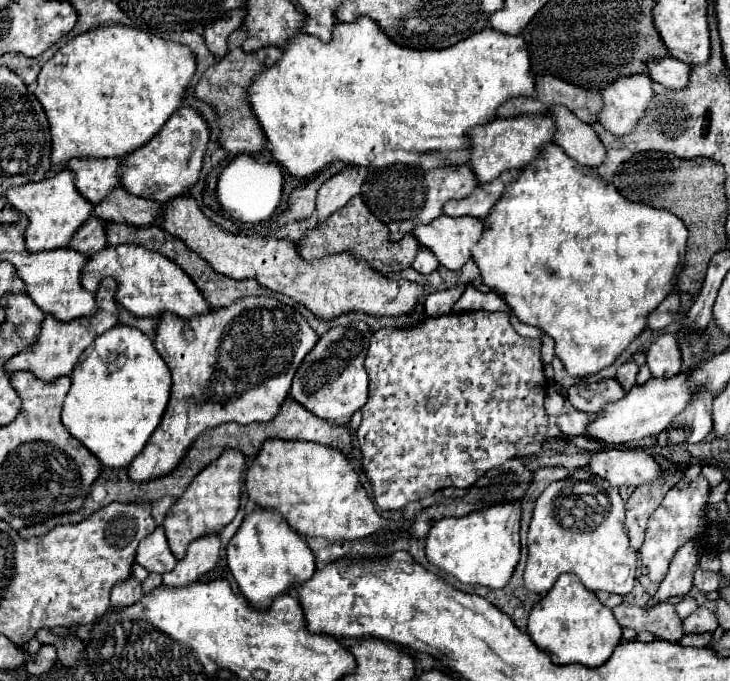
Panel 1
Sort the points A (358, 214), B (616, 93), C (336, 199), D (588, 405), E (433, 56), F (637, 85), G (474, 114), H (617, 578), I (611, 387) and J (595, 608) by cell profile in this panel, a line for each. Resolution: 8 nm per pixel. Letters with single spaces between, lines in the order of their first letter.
A
B F
C
D I
E G
H
J

